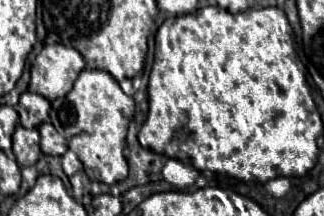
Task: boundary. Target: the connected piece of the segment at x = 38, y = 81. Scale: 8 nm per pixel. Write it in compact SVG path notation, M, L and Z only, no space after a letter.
M45 45L31 65L29 91L53 101L65 97L73 87L85 61L81 53L65 45Z

